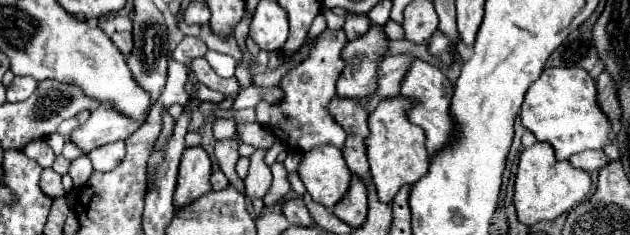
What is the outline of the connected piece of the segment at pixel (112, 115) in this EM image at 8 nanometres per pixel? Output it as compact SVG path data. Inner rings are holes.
M102 104L90 114L86 124L82 124L78 130L72 132L70 140L88 154L98 146L104 146L116 140L126 140L142 124L144 120L128 120L128 116L116 112L112 104Z

